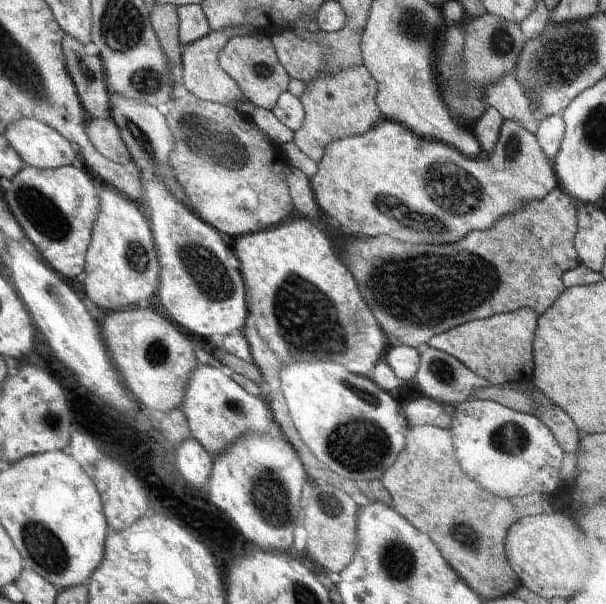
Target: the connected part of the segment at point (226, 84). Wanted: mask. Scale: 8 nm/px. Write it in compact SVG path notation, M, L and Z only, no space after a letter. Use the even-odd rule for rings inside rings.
M242 25L235 28L227 27L220 31L211 30L209 35L189 43L189 45L183 45L181 47L183 83L189 93L199 99L206 100L207 102L221 103L221 105L239 103L243 99L248 101L247 97L241 93L241 89L237 87L237 83L221 69L221 66L218 64L218 53L225 47L227 40L233 36L254 36L260 34L263 33L253 25Z

